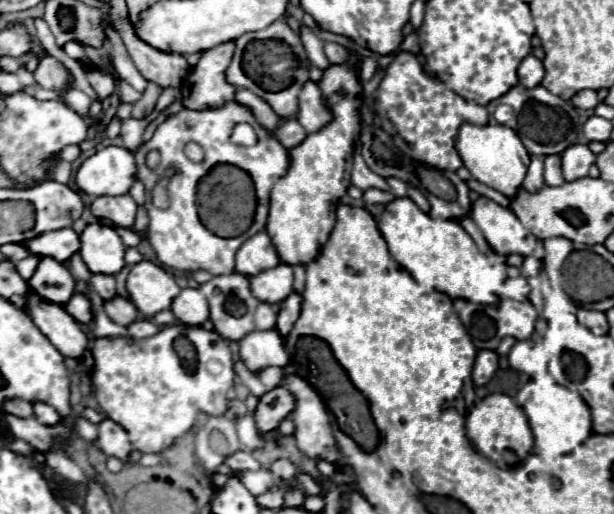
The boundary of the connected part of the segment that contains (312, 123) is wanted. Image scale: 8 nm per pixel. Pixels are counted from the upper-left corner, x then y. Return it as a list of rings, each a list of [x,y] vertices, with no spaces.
[[[307,80],[301,88],[299,94],[299,112],[295,120],[307,130],[307,132],[317,132],[327,124],[327,108],[323,108],[323,96],[319,96],[319,86],[313,80]]]

